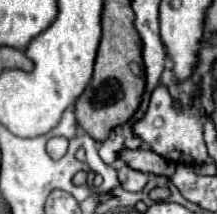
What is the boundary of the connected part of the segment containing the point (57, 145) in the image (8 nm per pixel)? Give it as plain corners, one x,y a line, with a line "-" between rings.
52,137
52,139
48,141
48,147
46,147
46,151
48,151
48,155
50,155
52,159
64,157
64,155
66,155
66,149
68,149
68,139
66,139
66,137

